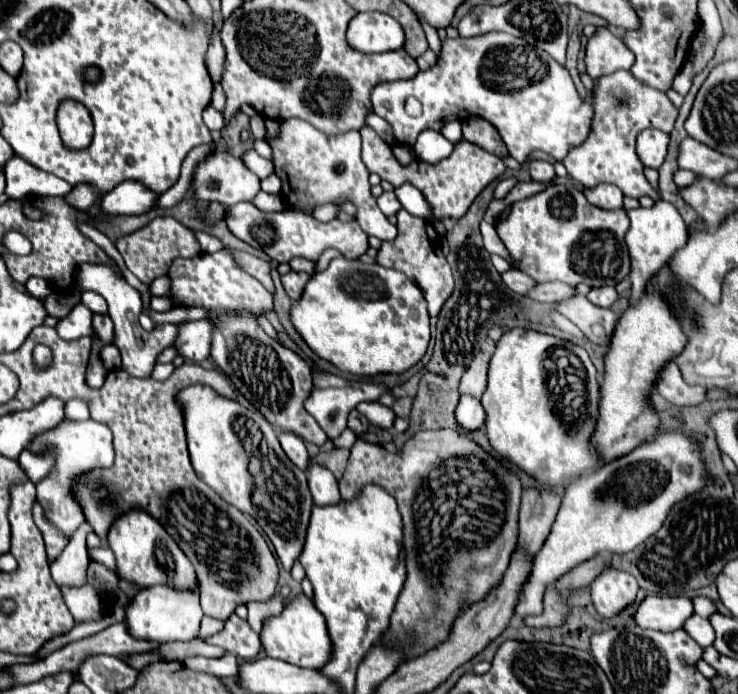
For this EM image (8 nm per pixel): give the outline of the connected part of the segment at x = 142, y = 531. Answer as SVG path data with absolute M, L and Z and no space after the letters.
M131 510L125 516L121 516L109 530L107 536L109 548L115 554L117 560L117 576L121 580L127 580L139 588L147 586L169 586L173 590L195 590L197 578L191 562L181 552L181 548L173 542L173 538L165 532L165 528L153 520L143 510Z

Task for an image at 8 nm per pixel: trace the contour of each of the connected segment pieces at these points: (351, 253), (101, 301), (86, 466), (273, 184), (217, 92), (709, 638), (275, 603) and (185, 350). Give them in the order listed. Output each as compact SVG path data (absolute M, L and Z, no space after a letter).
M241 202L229 208L229 212L225 214L225 220L229 230L237 238L251 244L253 248L263 250L269 258L277 262L289 262L291 258L297 258L297 256L317 262L327 248L337 248L345 258L359 258L369 248L365 240L365 232L357 222L341 222L341 220L319 222L317 218L309 214L301 214L291 208L275 214L263 214L251 202Z
M81 292L81 302L91 310L91 312L99 312L99 314L105 314L107 312L107 302L105 298L101 298L99 294L93 294L93 292Z
M63 420L53 430L37 436L31 442L29 450L41 452L49 446L55 446L55 450L57 450L57 466L49 478L45 478L37 484L37 502L45 510L45 518L49 518L49 522L53 522L53 526L57 526L67 538L71 538L75 534L75 530L85 522L85 518L81 514L79 504L69 496L69 486L71 486L73 478L79 476L81 472L91 470L95 466L111 466L113 464L111 430L105 424L95 422L95 420L85 420L85 422Z
M271 174L269 178L261 180L261 190L263 190L263 192L269 192L269 194L279 194L279 190L281 190L281 180L279 180L275 174Z
M215 84L210 105L213 106L217 111L222 112L225 107L225 101L226 97L221 84Z
M693 614L693 616L685 622L683 630L685 630L697 644L701 644L703 648L707 648L709 644L713 644L713 640L715 640L715 630L713 630L713 626L709 624L709 620L705 620L705 618L697 616L697 614Z
M275 594L275 598L271 598L269 602L249 602L247 608L249 608L249 624L255 632L261 632L261 622L271 616L271 614L279 614L281 612L281 606L283 606L283 600L279 594Z
M195 320L195 322L185 322L179 326L179 336L177 336L177 350L183 358L191 358L195 362L201 362L209 358L209 346L211 346L211 336L213 336L213 320Z

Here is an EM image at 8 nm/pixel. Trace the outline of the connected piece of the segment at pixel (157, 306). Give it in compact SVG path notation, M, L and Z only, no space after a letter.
M151 296L151 308L157 312L167 312L175 308L175 302L171 296Z

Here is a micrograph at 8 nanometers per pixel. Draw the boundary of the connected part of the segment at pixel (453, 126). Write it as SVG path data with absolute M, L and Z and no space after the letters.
M459 120L447 122L447 124L443 126L441 134L443 134L447 140L459 140L459 138L461 138L461 122L459 122Z

